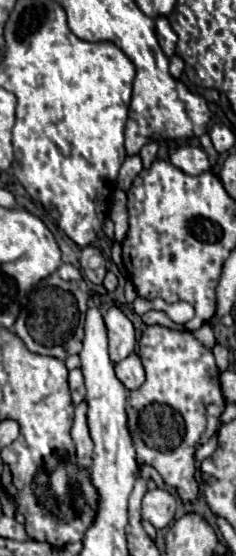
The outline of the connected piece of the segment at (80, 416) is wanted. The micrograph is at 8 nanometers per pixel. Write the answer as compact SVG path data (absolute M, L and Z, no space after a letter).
M86 400L76 406L74 424L72 424L72 440L74 440L74 444L76 444L78 462L80 462L82 466L92 466L92 448L94 448L94 442L92 442L92 438L90 438L90 434L88 434L86 410L88 410Z

